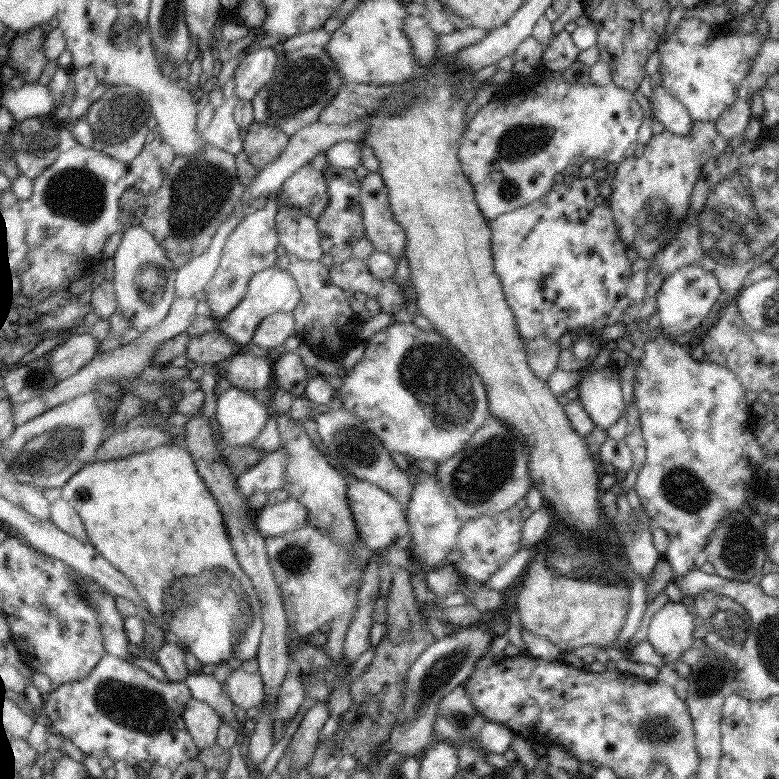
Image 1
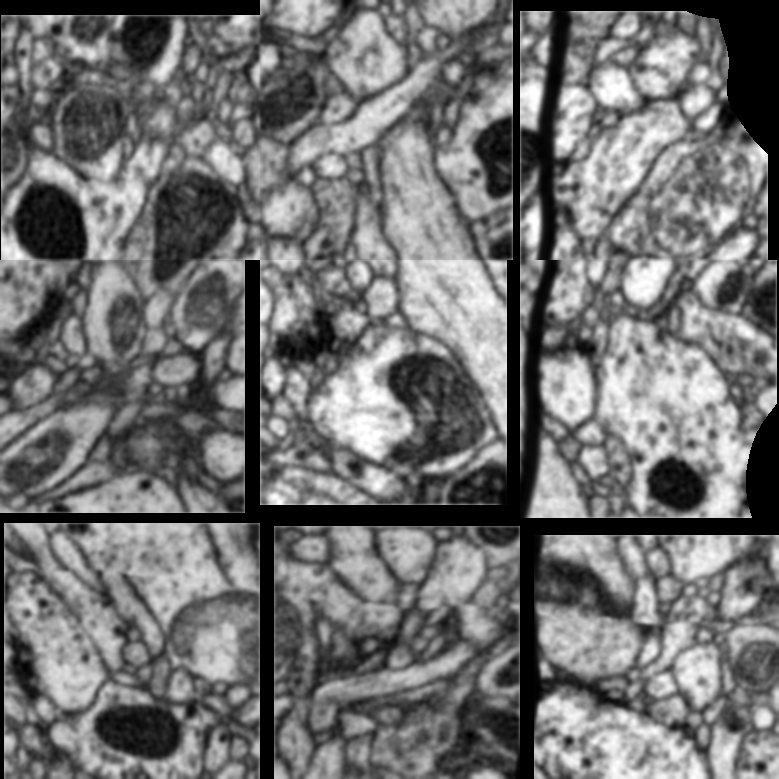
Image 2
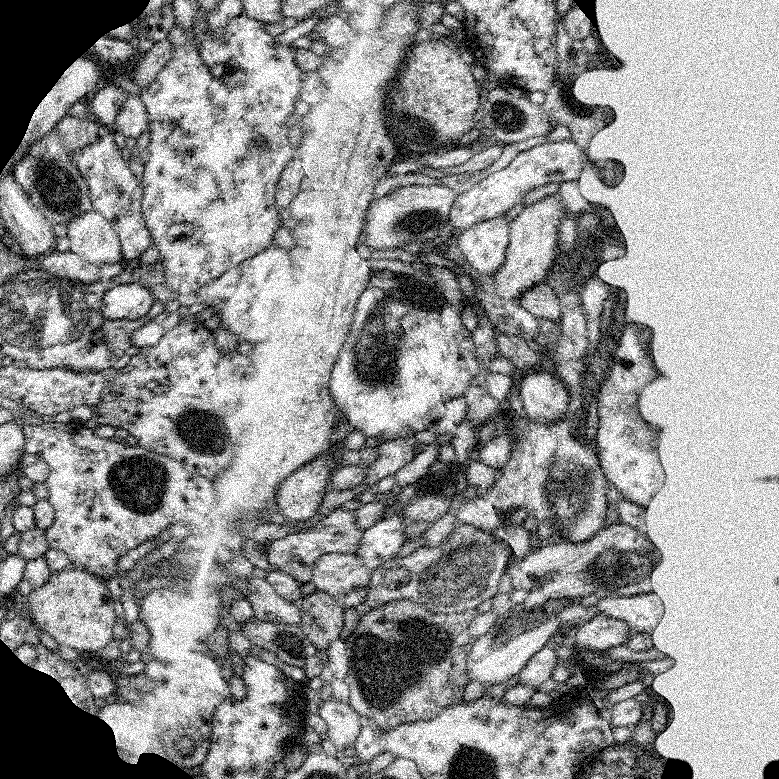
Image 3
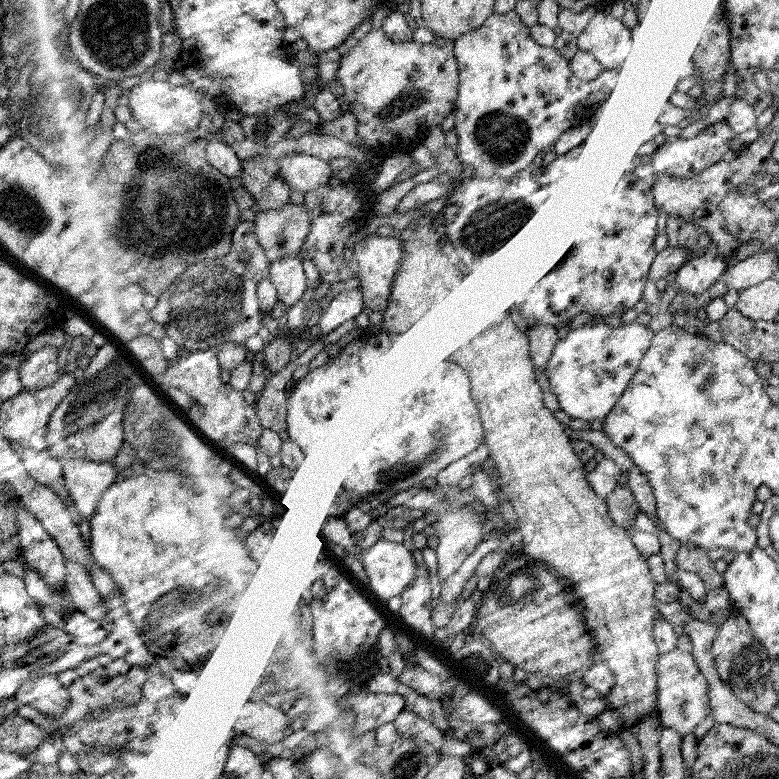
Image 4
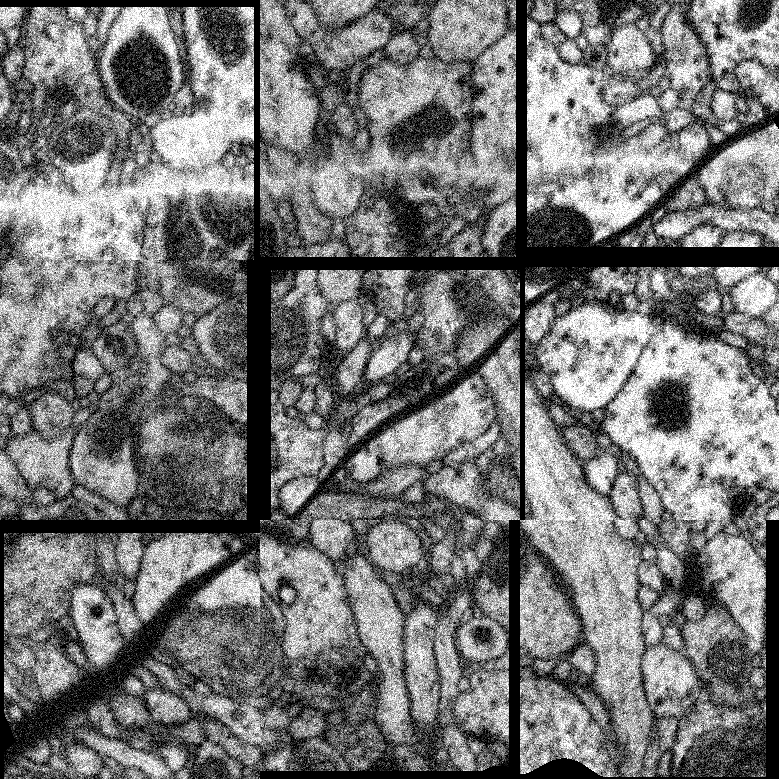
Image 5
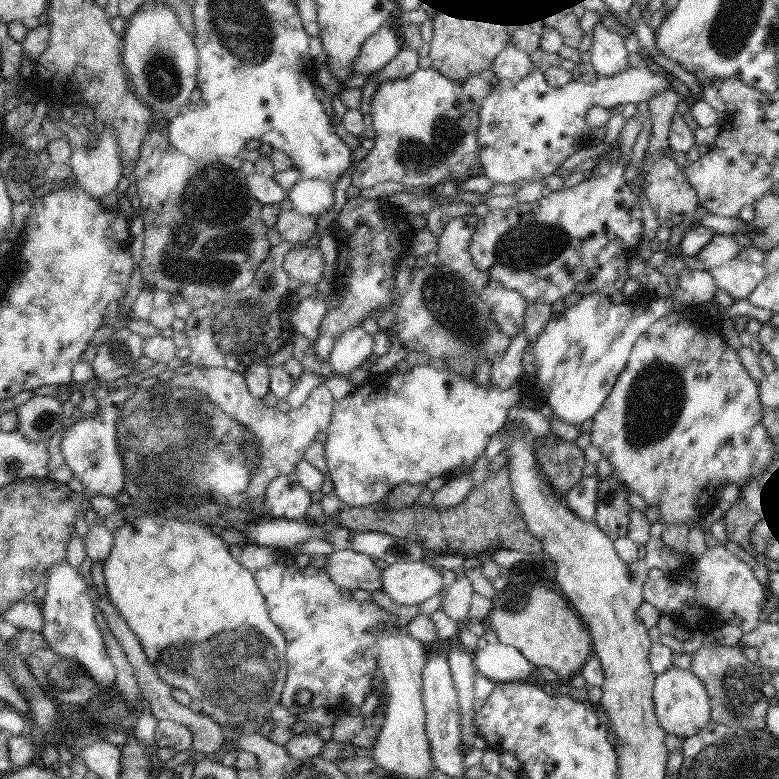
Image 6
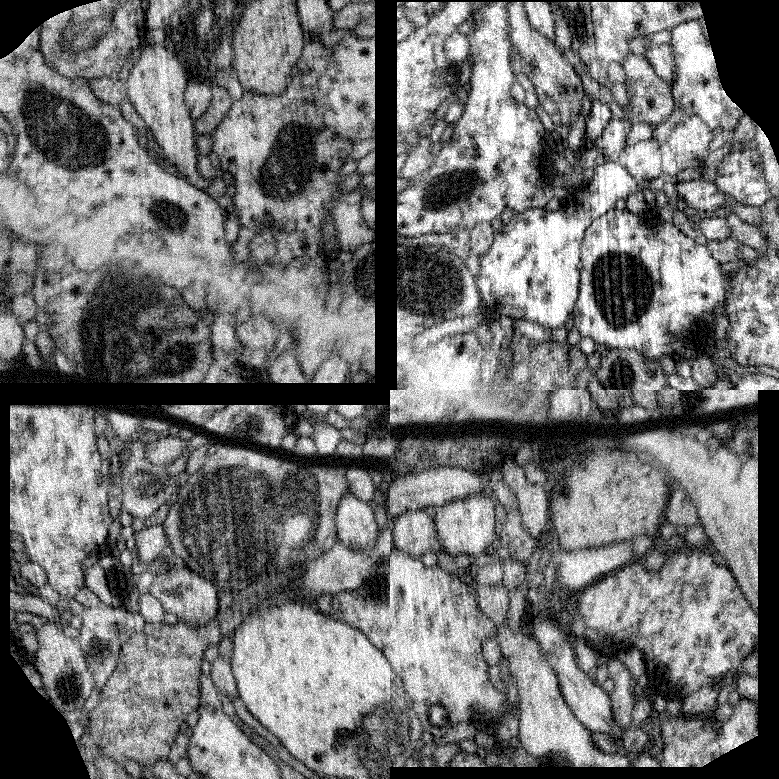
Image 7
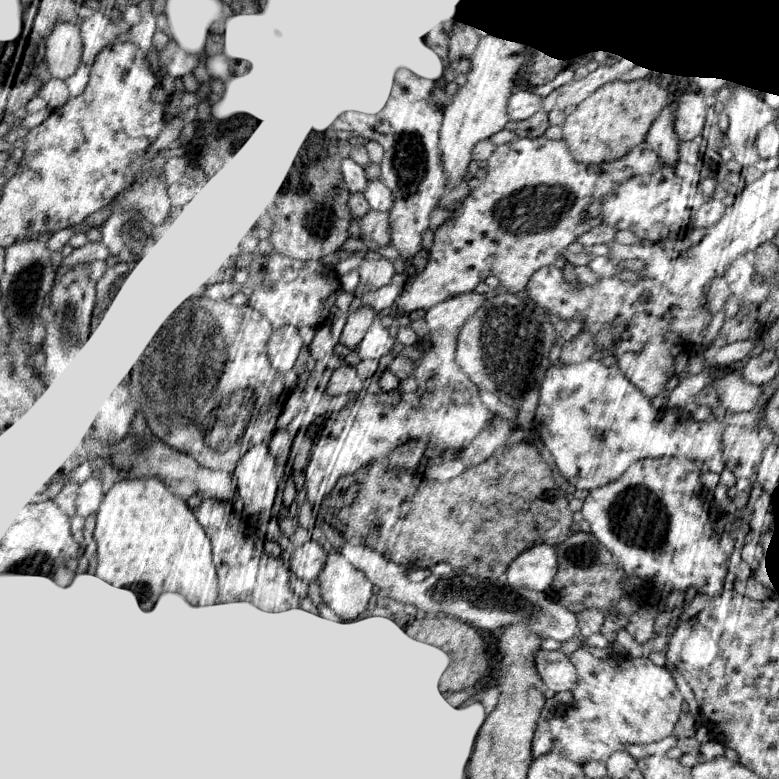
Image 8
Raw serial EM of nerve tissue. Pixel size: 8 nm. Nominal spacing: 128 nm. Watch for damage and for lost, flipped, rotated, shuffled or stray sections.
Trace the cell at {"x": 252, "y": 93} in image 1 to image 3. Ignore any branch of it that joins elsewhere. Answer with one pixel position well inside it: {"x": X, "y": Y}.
{"x": 247, "y": 739}

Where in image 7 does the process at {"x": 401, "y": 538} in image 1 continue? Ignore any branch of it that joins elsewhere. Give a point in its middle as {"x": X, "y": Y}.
{"x": 471, "y": 526}

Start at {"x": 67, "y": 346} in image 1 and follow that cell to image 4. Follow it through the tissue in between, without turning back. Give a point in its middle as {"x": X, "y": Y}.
{"x": 40, "y": 369}

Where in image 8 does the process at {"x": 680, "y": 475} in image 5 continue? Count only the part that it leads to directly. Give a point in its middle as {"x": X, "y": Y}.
{"x": 653, "y": 525}

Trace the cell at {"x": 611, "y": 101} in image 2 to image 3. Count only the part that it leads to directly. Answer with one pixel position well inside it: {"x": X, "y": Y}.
{"x": 3, "y": 451}

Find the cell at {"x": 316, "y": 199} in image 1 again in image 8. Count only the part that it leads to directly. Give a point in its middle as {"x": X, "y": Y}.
{"x": 375, "y": 271}

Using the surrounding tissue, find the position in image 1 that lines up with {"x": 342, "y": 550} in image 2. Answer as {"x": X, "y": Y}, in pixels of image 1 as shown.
{"x": 327, "y": 521}

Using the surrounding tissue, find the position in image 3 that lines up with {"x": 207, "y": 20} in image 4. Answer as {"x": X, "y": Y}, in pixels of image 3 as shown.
{"x": 266, "y": 743}

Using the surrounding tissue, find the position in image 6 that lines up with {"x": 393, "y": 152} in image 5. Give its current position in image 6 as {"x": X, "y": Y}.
{"x": 396, "y": 151}

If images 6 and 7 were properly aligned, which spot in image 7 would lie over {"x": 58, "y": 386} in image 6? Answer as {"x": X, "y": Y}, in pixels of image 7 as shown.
{"x": 101, "y": 541}

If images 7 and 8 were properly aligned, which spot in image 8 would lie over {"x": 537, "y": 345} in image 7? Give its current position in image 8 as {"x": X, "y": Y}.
{"x": 547, "y": 478}

